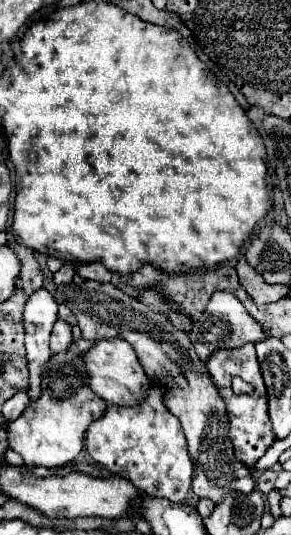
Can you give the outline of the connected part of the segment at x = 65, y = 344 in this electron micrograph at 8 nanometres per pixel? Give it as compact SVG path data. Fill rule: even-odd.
M57 320L51 332L51 352L59 354L65 352L71 344L73 344L73 332L71 332L71 324L65 320Z

